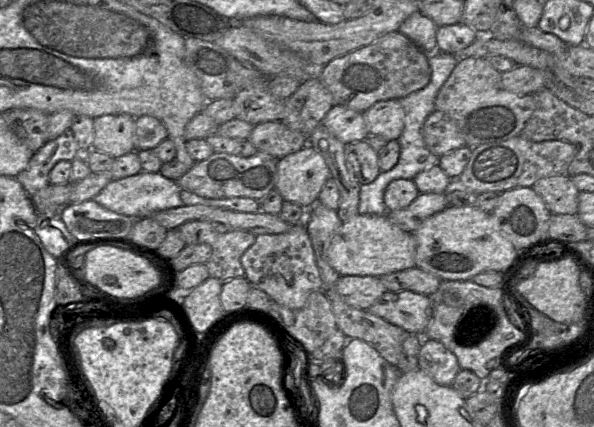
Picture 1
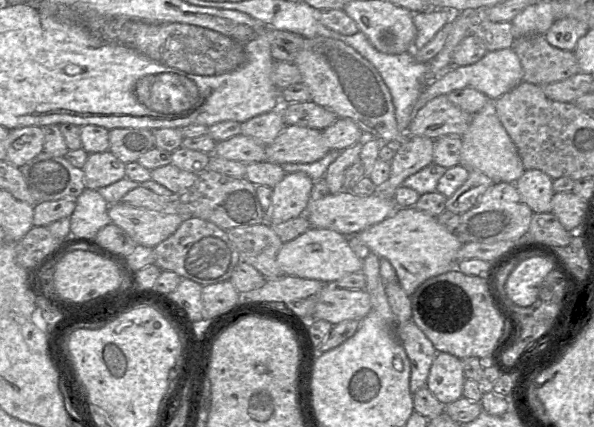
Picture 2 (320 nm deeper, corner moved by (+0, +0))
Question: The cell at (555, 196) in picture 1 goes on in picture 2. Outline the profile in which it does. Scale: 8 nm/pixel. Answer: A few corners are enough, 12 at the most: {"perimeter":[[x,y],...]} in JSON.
{"perimeter":[[525,170],[515,182],[535,214],[551,213],[553,179]]}

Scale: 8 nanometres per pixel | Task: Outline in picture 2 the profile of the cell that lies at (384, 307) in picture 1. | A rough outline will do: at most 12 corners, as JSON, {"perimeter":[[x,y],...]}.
{"perimeter":[[326,284],[313,319],[332,325],[362,320],[371,309],[366,290]]}

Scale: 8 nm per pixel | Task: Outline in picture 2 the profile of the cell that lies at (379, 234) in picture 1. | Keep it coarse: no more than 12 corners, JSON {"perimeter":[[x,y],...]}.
{"perimeter":[[310,227],[283,243],[284,275],[335,283],[361,272],[348,237]]}

